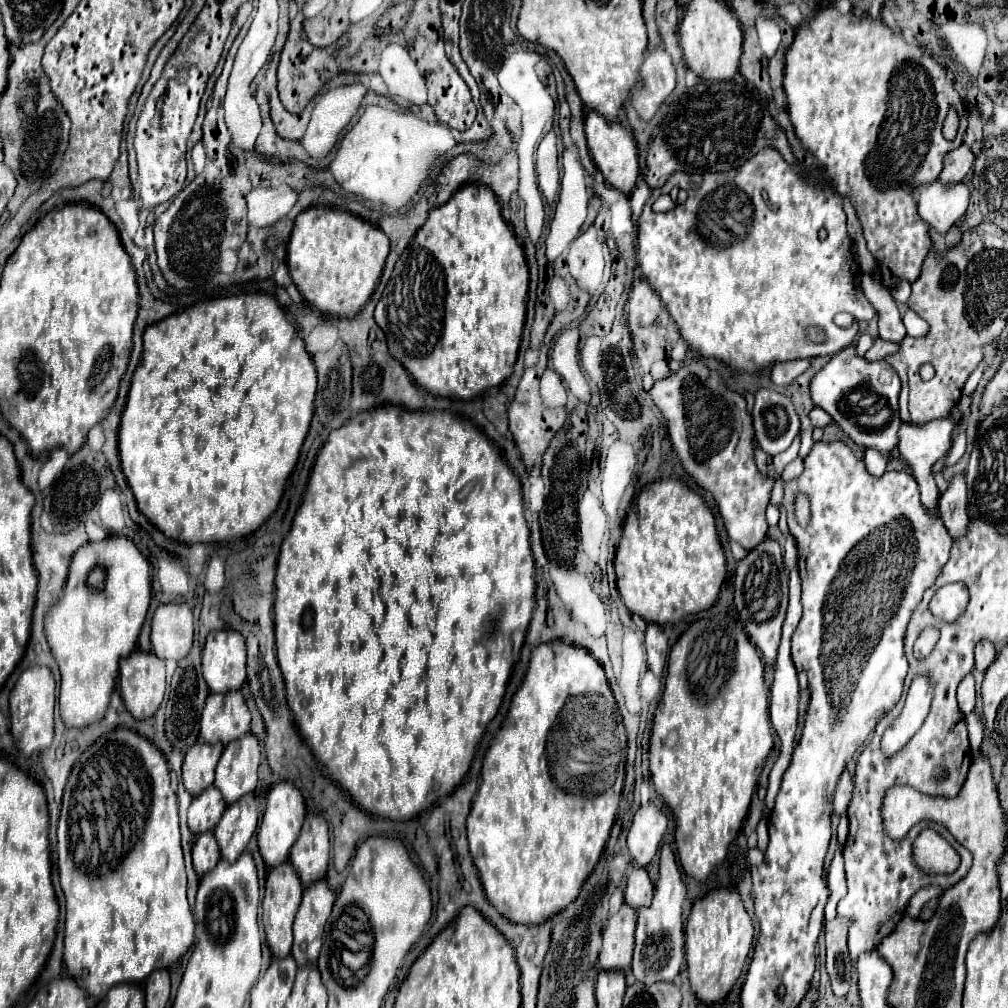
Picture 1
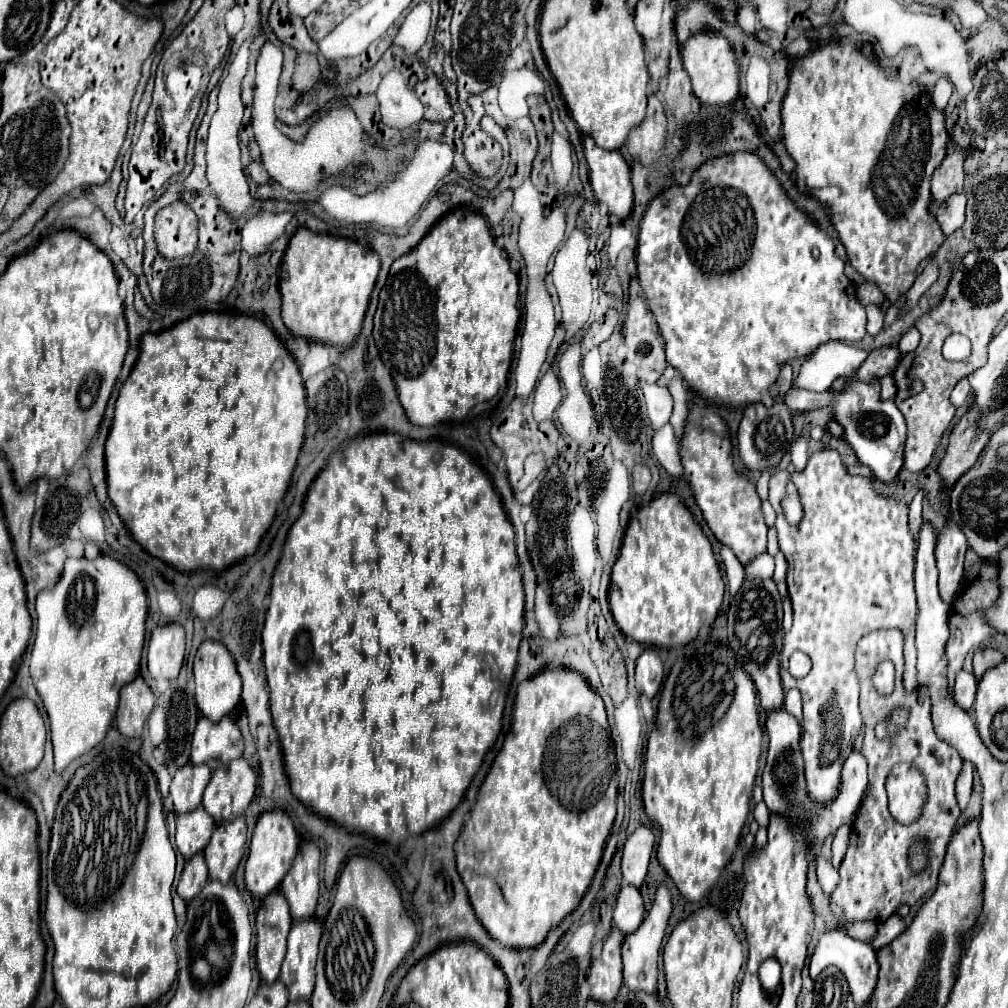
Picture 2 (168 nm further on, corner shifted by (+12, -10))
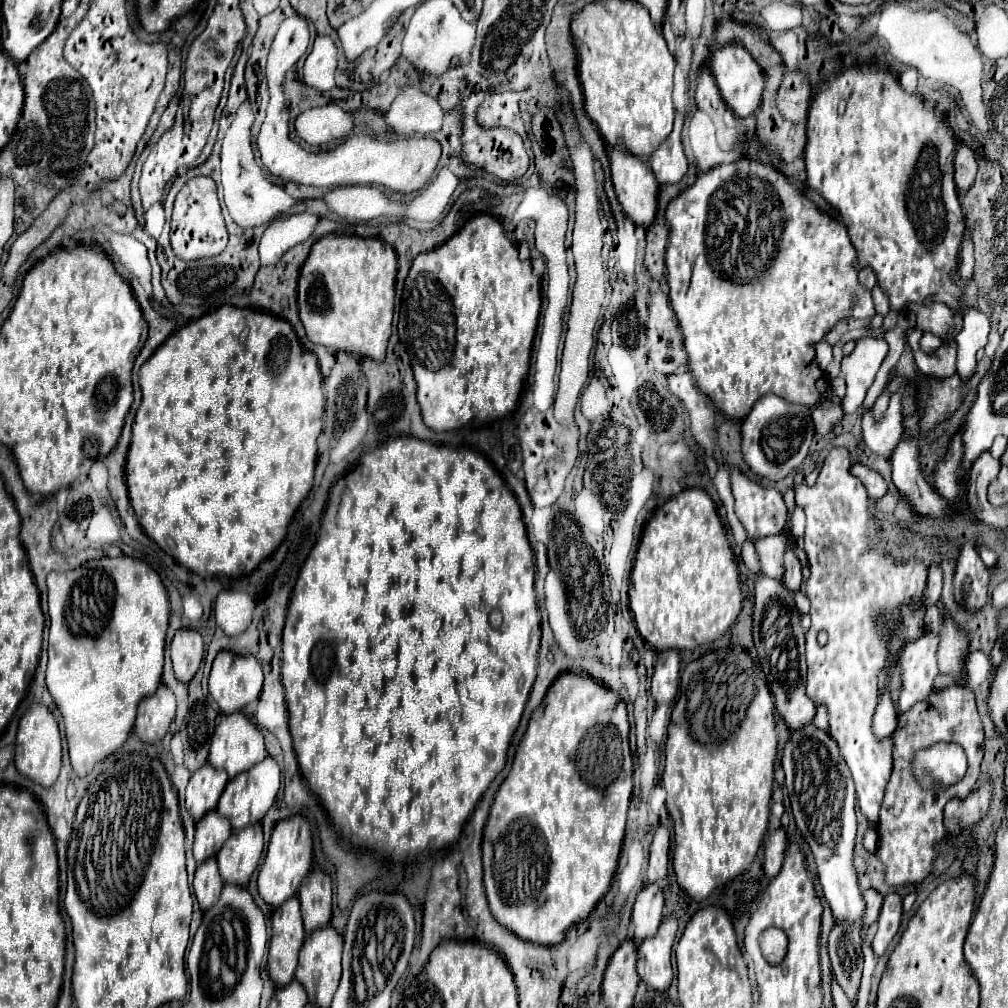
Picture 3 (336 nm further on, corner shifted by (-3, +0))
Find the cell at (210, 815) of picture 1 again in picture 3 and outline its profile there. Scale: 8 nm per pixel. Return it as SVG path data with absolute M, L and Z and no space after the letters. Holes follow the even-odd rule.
M217 810L207 812L195 824L195 844L193 844L195 860L203 862L209 856L215 856L223 846L223 842L229 838L229 834L231 834L231 822Z

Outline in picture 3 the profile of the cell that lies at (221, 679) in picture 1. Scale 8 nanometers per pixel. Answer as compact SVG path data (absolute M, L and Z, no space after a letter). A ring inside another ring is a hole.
M221 650L215 656L213 668L209 674L209 694L217 702L217 706L223 714L233 714L241 708L245 708L251 700L259 698L261 688L263 688L263 670L255 656L251 656L251 654L241 656L241 654L229 652L229 650Z

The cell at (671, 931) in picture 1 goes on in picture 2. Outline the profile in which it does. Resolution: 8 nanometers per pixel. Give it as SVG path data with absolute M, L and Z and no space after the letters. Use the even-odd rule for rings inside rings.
M658 886L656 898L652 904L652 910L646 914L644 922L634 934L628 934L622 944L622 960L624 960L624 986L632 992L656 992L656 982L658 982L658 958L668 926L668 918L672 912L672 902L670 902L670 892L666 886Z

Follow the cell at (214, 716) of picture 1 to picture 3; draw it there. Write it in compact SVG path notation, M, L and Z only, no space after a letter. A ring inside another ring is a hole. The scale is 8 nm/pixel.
M243 712L225 714L221 718L211 738L211 766L227 770L227 774L233 778L235 774L241 774L241 770L247 770L255 762L263 760L265 756L267 752L263 744L263 734L261 730L257 730L255 724L247 720Z

